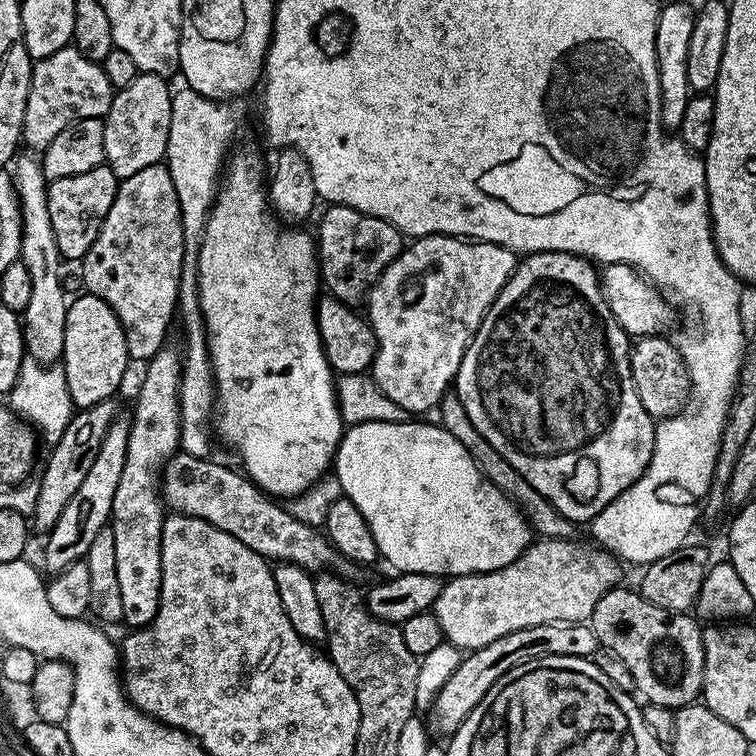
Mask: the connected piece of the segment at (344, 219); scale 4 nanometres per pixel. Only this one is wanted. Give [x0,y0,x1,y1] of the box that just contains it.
[314,204,405,305]

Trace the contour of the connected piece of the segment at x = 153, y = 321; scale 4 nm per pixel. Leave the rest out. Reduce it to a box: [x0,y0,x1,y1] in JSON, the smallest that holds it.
[82,162,184,362]

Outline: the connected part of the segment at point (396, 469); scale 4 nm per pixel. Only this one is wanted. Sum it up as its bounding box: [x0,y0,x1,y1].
[334,421,534,578]

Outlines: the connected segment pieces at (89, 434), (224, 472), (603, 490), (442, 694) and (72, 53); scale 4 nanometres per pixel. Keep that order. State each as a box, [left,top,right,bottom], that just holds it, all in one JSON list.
[[30,399,118,534],[162,451,350,574],[454,252,656,522],[430,622,598,734],[24,46,114,150]]

